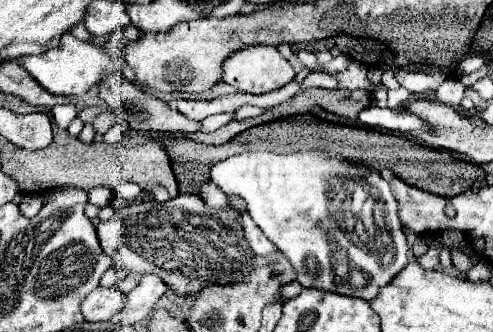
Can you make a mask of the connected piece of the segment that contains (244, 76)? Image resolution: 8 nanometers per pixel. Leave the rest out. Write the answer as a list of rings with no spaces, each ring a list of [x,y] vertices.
[[[252,46],[232,54],[224,62],[226,84],[246,94],[266,94],[294,80],[294,70],[272,46]]]

